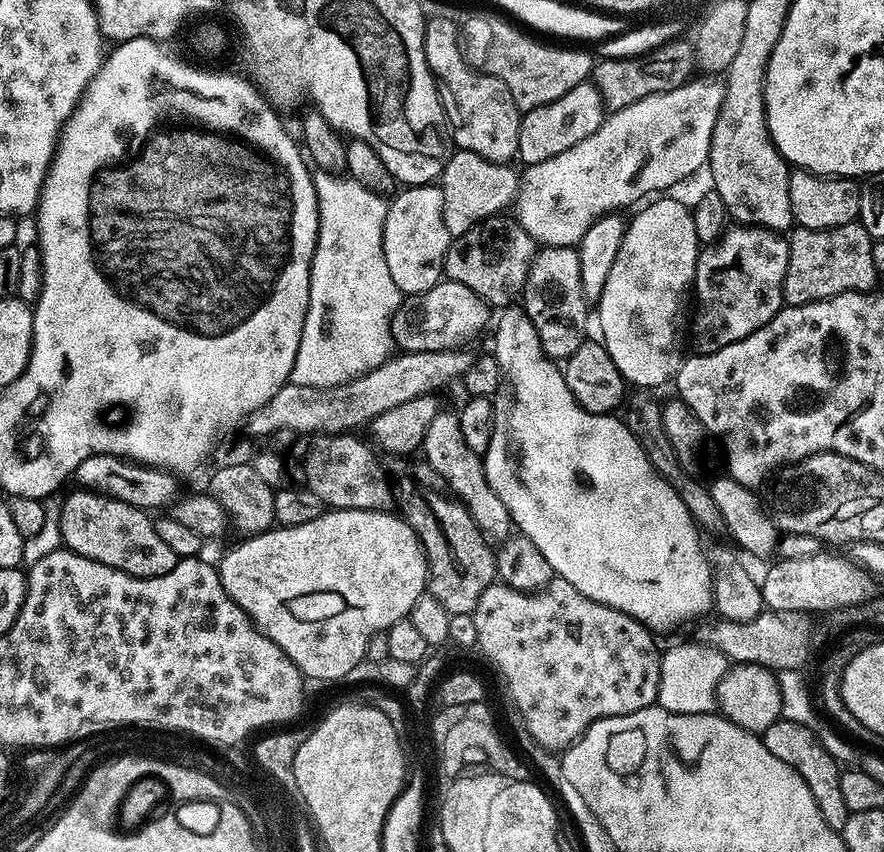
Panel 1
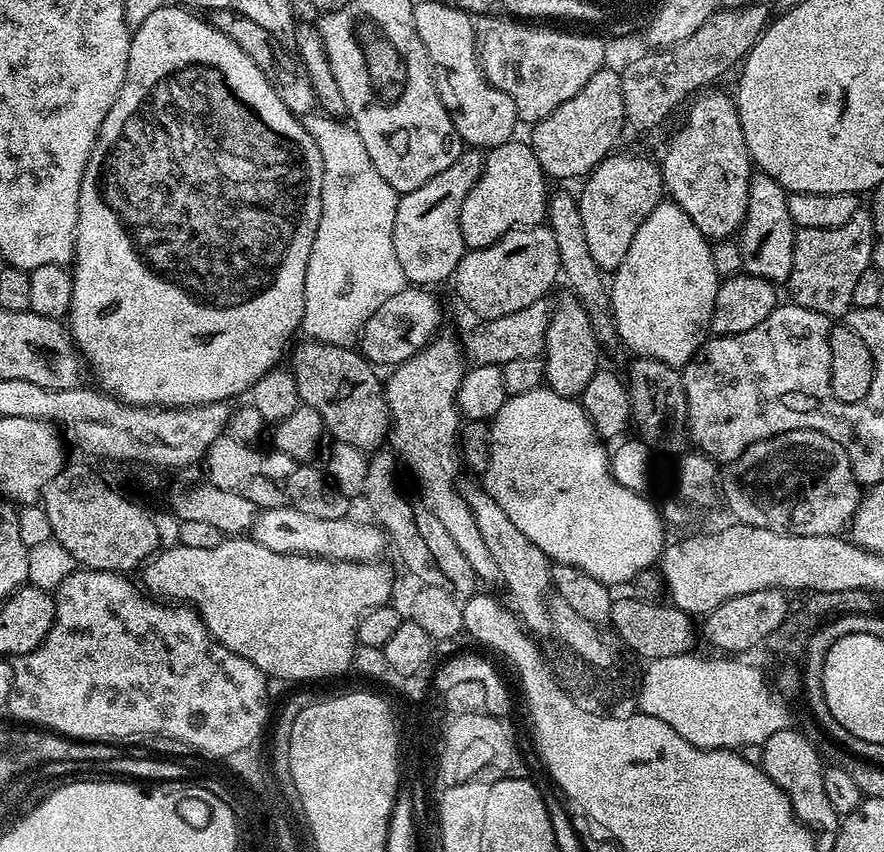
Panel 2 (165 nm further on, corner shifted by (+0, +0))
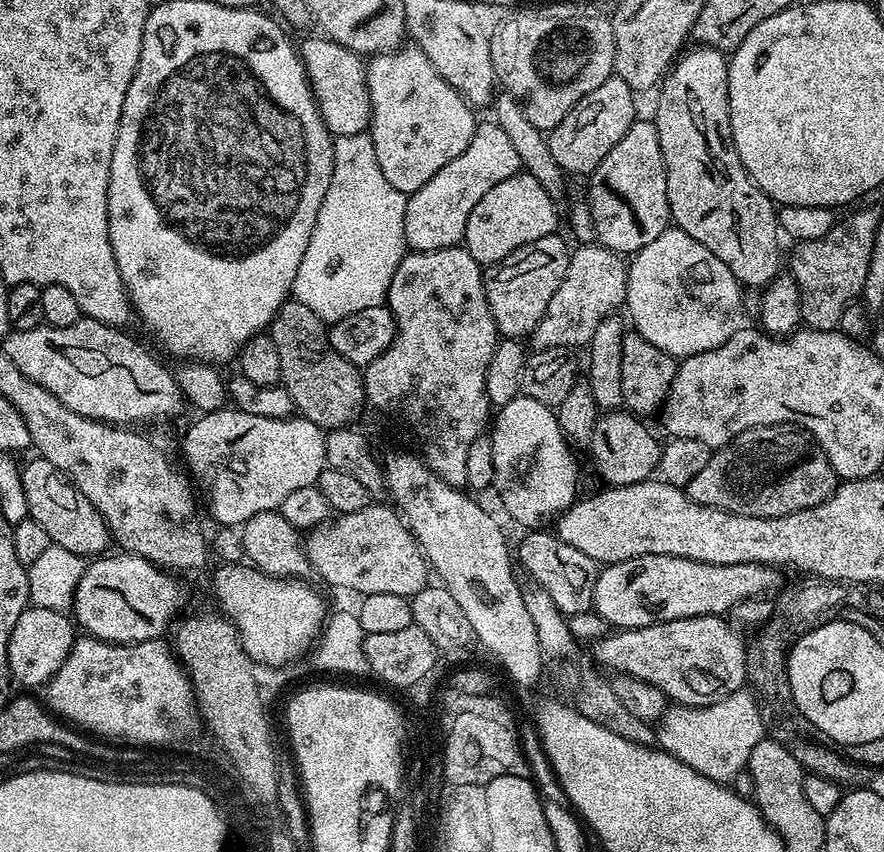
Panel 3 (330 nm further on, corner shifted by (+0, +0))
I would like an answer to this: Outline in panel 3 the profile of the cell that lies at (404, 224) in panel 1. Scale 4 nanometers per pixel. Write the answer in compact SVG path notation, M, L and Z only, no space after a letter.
M495 122L477 123L474 138L470 146L454 162L446 162L426 186L411 193L406 202L404 219L404 243L411 251L429 252L443 248L455 248L463 241L466 234L466 222L470 222L470 210L478 206L478 198L483 198L489 190L494 190L498 182L515 176L522 165L514 142L502 131L502 126Z

